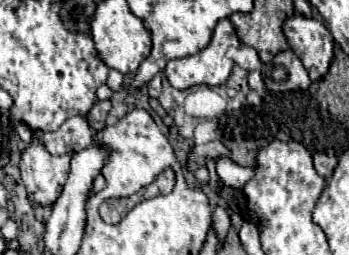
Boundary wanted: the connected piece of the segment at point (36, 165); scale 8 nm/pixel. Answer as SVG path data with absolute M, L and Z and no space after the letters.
M34 142L20 160L20 176L26 186L28 198L40 206L50 206L62 194L68 178L70 154L52 156L42 144Z

